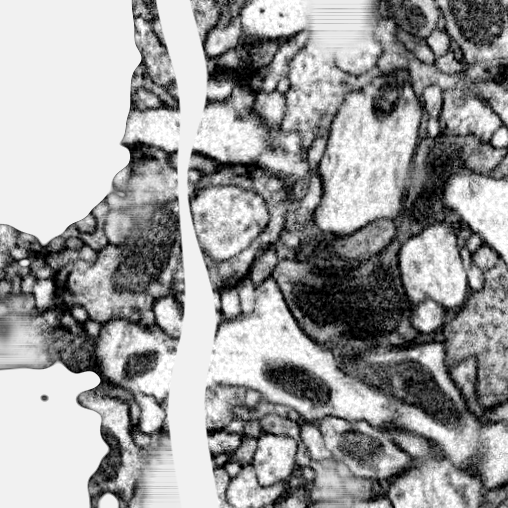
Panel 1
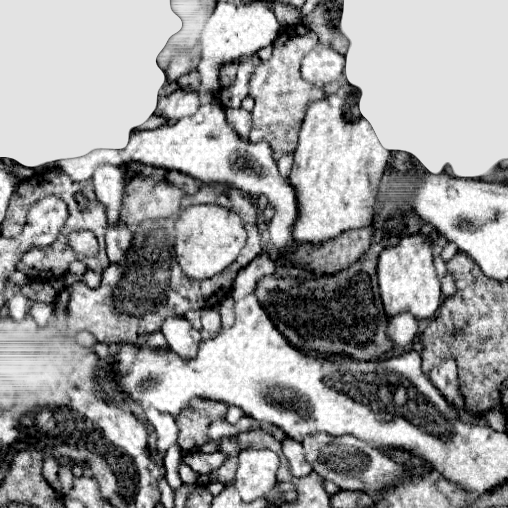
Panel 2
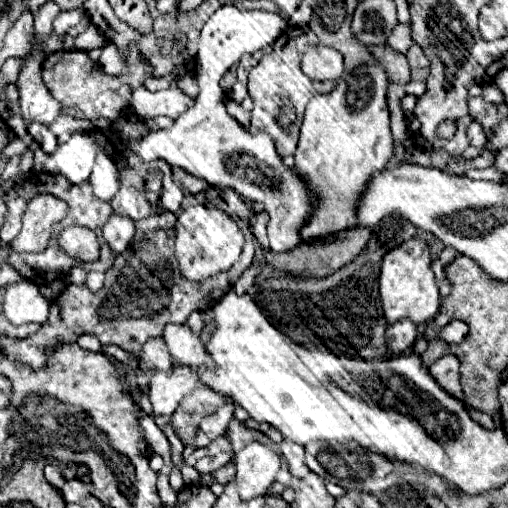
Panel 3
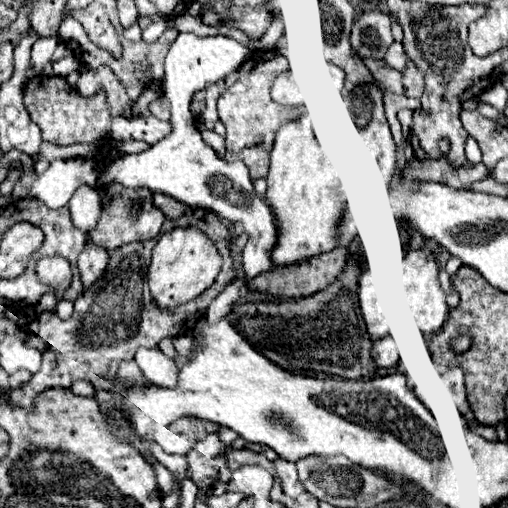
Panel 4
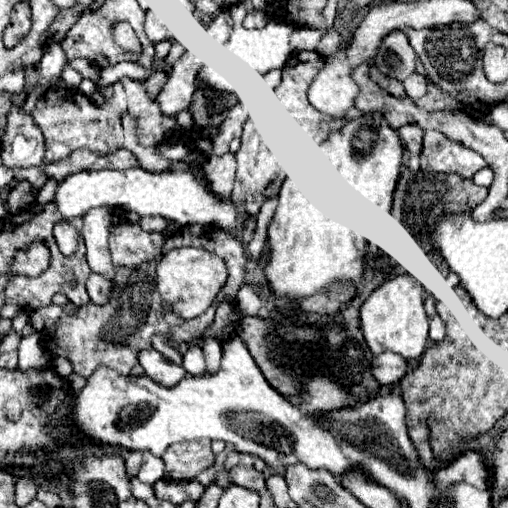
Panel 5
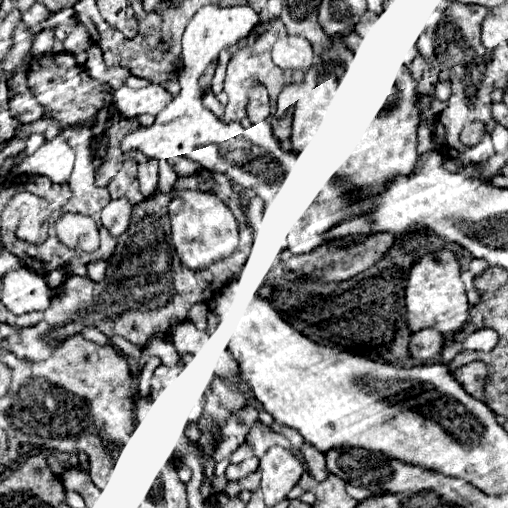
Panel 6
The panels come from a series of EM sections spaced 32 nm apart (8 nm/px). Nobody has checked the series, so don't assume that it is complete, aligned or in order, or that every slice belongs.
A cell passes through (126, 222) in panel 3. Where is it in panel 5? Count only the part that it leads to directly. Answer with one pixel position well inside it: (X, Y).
(99, 289)

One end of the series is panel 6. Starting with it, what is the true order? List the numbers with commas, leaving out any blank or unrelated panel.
6, 3, 4, 2, 1, 5

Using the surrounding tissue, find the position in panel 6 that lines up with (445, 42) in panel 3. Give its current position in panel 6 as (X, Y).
(447, 55)

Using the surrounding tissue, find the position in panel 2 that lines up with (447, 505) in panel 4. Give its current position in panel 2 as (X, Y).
(458, 487)

